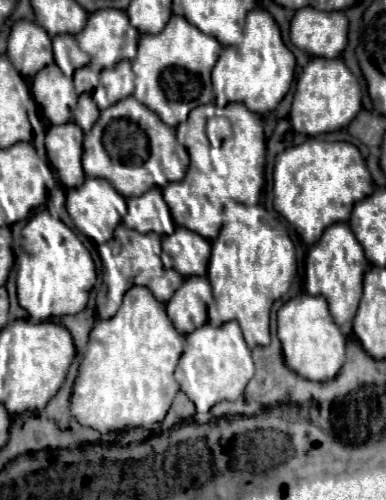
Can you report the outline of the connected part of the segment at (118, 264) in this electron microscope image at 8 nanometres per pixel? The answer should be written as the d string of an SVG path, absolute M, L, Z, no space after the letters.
M120 224L114 230L114 238L98 248L102 266L104 266L104 288L100 290L100 294L96 298L96 310L100 318L112 318L116 314L116 310L120 308L122 296L126 294L126 290L130 290L136 284L150 288L150 292L156 296L156 300L164 302L164 304L172 298L176 288L180 288L184 278L176 270L164 270L162 260L156 252L154 240L158 240L156 234L140 234L136 230L126 228L124 224Z

